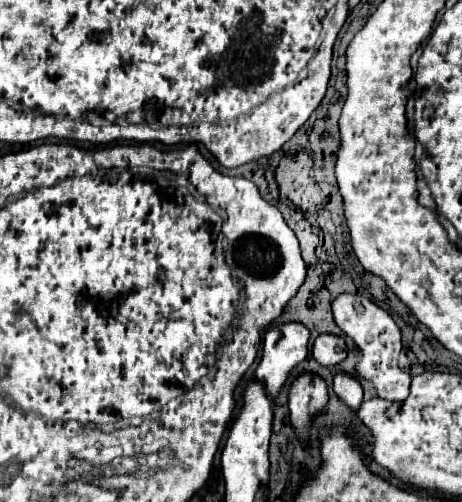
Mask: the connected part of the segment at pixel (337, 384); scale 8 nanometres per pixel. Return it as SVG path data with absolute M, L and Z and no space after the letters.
M338 374L334 378L334 392L336 396L352 410L356 412L362 404L362 386L358 384L356 378L346 376L346 374Z

